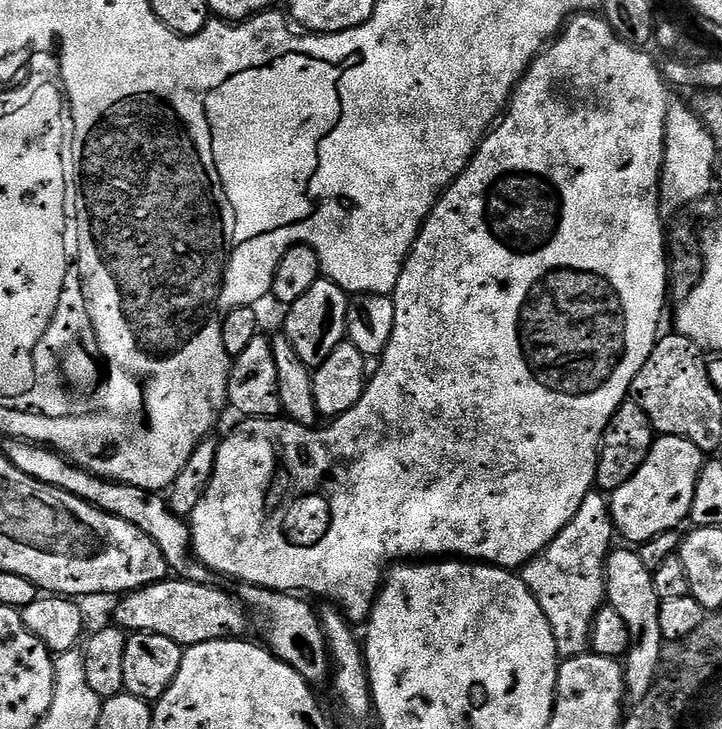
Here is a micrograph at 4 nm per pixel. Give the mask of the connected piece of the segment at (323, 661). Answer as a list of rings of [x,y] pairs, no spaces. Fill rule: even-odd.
[[[241,587],[239,599],[250,613],[251,623],[260,631],[259,639],[269,652],[290,666],[313,686],[327,681],[330,676],[328,643],[320,625],[317,609],[307,604],[307,599],[286,592],[272,592],[269,588]]]

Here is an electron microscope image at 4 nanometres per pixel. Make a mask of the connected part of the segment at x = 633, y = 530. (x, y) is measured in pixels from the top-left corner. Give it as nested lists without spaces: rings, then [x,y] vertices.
[[[660,436],[653,439],[652,448],[630,478],[630,482],[618,486],[618,490],[611,493],[610,507],[615,531],[619,535],[621,532],[626,539],[633,540],[628,542],[639,546],[658,534],[679,529],[679,524],[688,520],[688,511],[694,502],[694,486],[698,482],[700,467],[704,465],[705,459],[705,453],[700,452],[698,446],[694,446],[694,442],[686,442],[686,438]]]

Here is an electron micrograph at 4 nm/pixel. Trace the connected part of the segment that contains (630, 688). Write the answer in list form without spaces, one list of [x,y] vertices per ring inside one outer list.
[[[616,546],[609,552],[608,560],[604,564],[604,590],[607,603],[614,610],[618,610],[618,615],[624,619],[630,630],[632,645],[628,647],[628,655],[622,664],[624,686],[627,699],[638,702],[646,698],[650,690],[666,641],[662,634],[662,625],[658,623],[661,600],[658,594],[654,594],[653,569],[648,568],[646,562],[642,562],[639,551],[628,548]]]

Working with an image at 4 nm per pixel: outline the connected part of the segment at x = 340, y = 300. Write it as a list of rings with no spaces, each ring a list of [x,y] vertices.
[[[321,278],[298,298],[298,302],[287,305],[288,317],[284,320],[283,335],[287,336],[290,346],[298,353],[298,358],[306,362],[309,368],[319,368],[330,354],[340,344],[345,343],[348,327],[346,326],[346,314],[348,313],[349,293],[336,285],[333,280]]]

